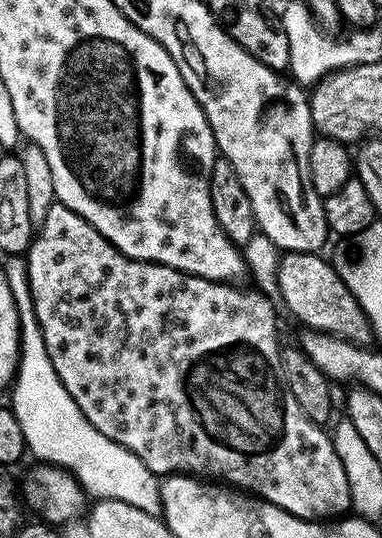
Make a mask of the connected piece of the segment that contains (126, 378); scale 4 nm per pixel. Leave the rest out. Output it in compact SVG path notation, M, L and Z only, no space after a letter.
M56 201L51 209L47 209L47 217L43 217L43 221L36 228L33 242L29 244L27 270L35 317L47 345L47 357L51 357L55 373L59 373L63 389L71 393L83 417L87 417L87 421L95 425L95 429L99 429L103 437L111 437L111 441L135 453L135 457L139 457L139 461L143 461L143 465L147 465L147 469L151 469L154 475L192 475L209 481L224 481L234 488L256 495L258 499L265 499L300 519L329 521L334 517L344 516L350 510L353 498L347 485L347 473L343 469L343 461L339 461L339 453L335 453L330 432L322 424L313 423L305 416L303 409L299 409L299 401L295 401L291 389L285 383L285 377L281 373L283 347L282 344L277 344L278 312L261 291L244 291L237 287L241 285L216 283L213 279L183 273L162 263L128 259L119 248L108 243L88 221L79 217L79 213Z

